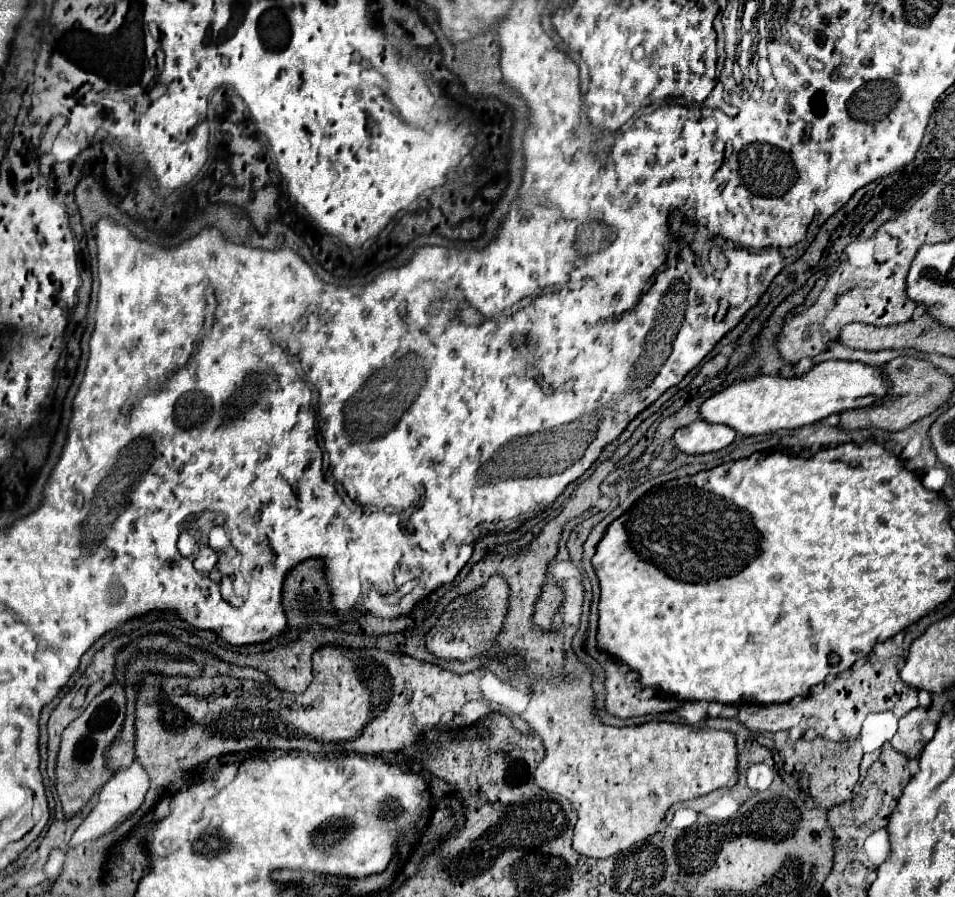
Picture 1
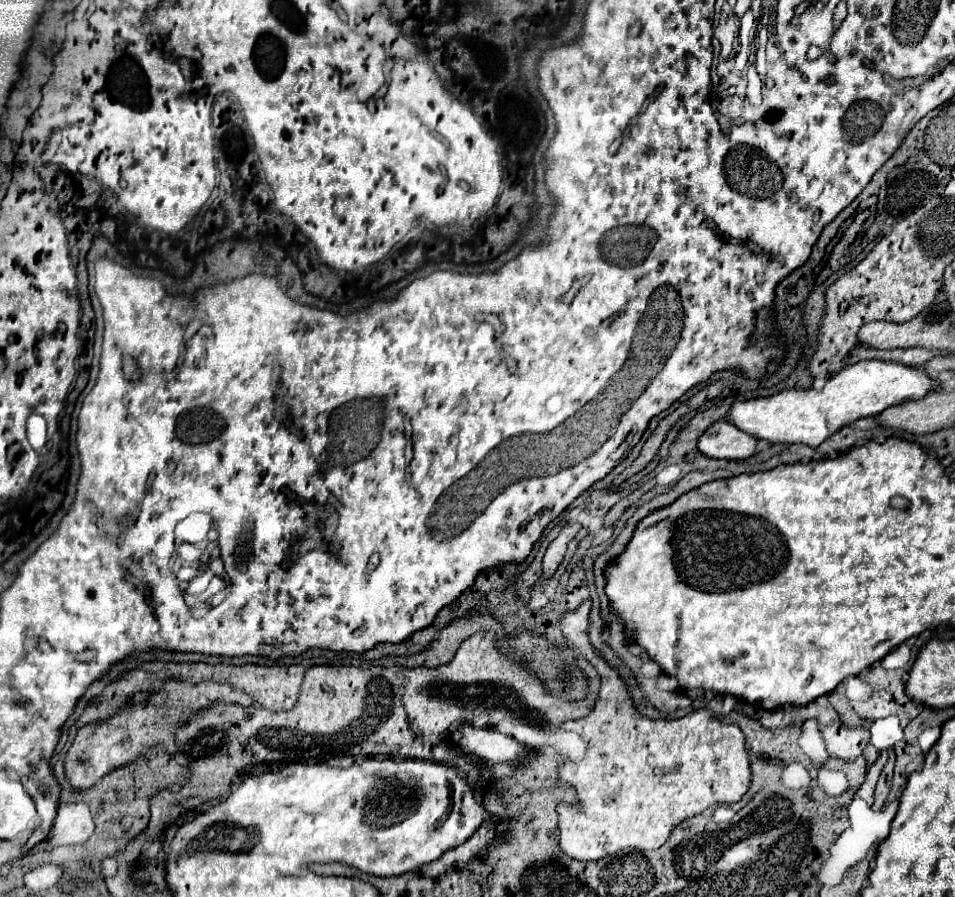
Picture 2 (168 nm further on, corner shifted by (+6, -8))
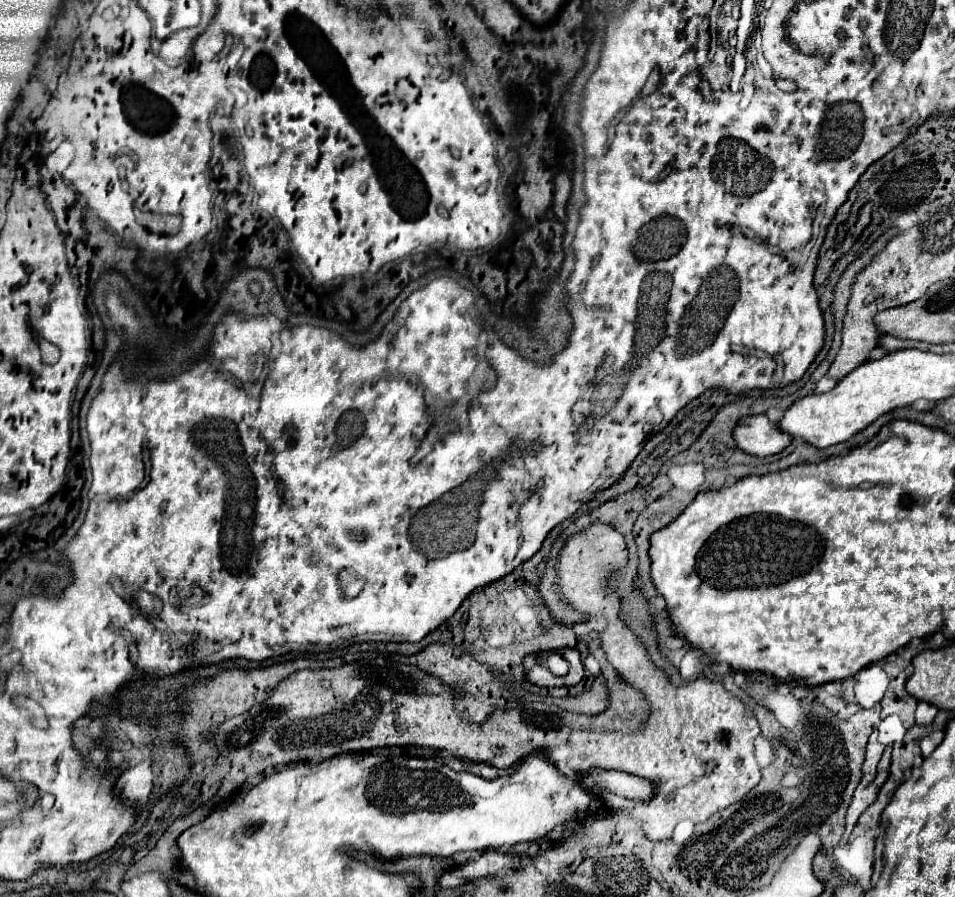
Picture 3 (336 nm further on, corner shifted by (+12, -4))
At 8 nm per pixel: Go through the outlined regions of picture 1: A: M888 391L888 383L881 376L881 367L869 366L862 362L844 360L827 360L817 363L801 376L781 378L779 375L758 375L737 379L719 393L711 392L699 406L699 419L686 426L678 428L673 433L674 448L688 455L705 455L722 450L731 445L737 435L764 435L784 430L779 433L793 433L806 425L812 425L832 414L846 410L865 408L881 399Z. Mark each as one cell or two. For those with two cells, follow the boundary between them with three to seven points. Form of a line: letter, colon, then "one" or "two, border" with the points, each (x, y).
A: two, border (699, 419), (709, 423), (728, 425), (736, 433)

